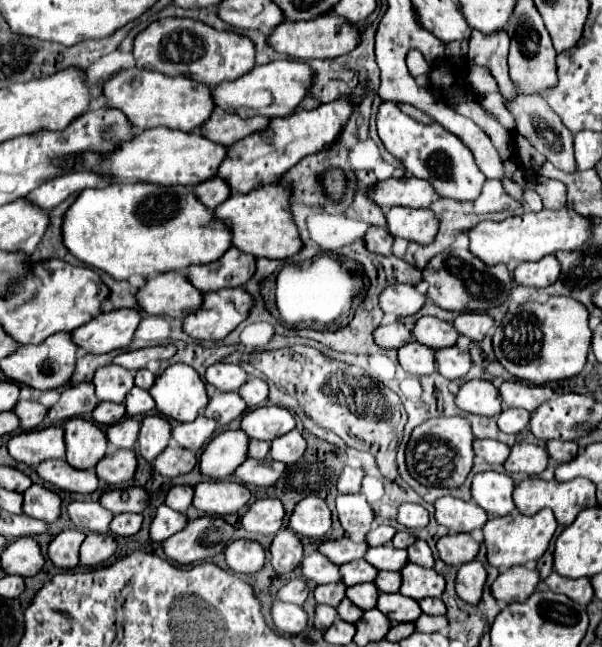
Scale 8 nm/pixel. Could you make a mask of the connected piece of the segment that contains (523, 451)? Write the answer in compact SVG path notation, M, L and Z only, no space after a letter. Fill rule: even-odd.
M516 443L512 447L510 457L506 459L504 467L508 473L528 473L528 475L540 475L548 465L548 453L542 445L530 445L530 443Z

